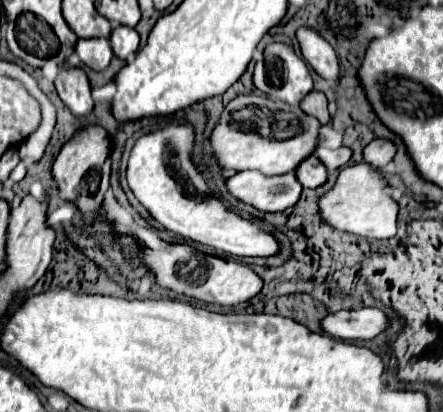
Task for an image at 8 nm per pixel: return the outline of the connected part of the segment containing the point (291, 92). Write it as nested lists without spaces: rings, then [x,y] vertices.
[[[272,42],[264,50],[264,66],[254,70],[254,84],[260,92],[294,106],[312,90],[312,76],[288,44]]]

